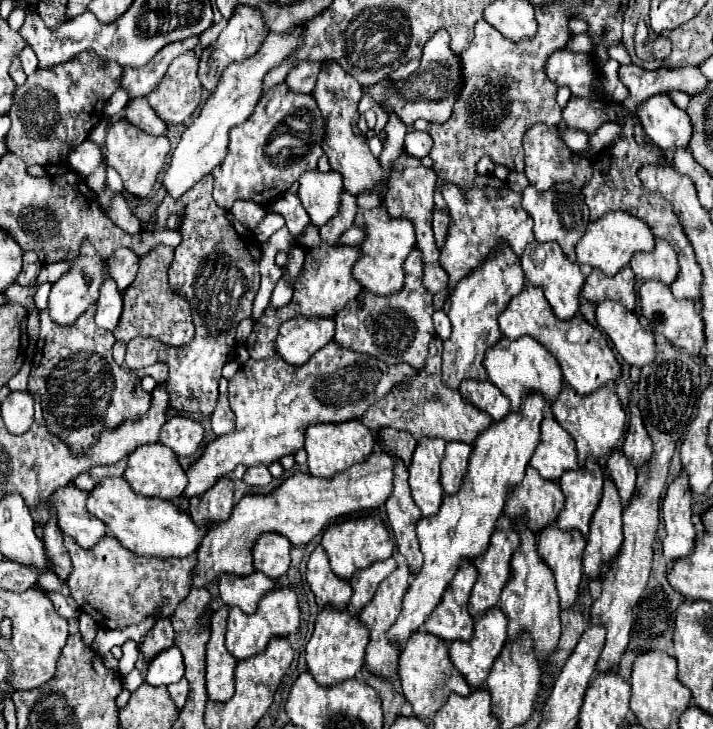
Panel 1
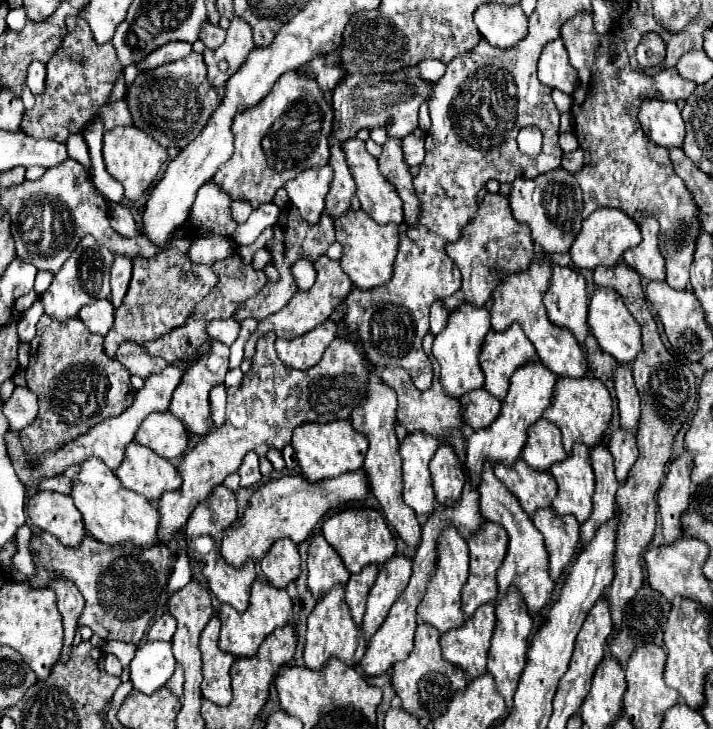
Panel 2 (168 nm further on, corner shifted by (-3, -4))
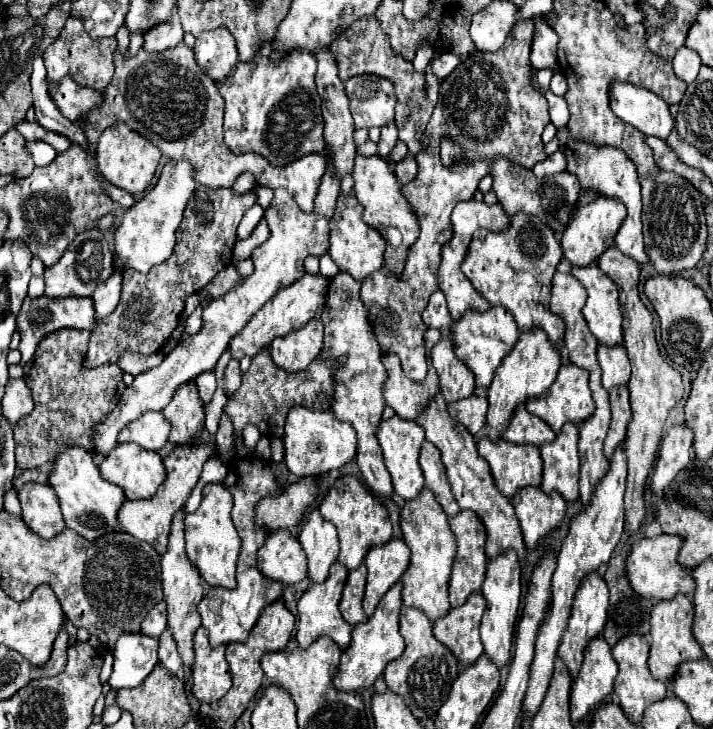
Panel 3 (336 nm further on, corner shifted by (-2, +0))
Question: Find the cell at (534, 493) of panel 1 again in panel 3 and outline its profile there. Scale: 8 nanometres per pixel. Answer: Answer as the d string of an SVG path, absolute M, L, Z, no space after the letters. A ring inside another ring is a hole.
M486 436L478 440L478 454L490 464L490 472L498 490L512 498L524 486L540 486L542 460L538 446L494 442Z

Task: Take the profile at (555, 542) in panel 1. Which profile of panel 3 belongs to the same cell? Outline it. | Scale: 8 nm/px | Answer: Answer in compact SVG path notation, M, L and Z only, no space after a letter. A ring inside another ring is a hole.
M524 488L510 500L522 528L526 548L536 548L562 522L566 500L558 492L544 494L540 488Z

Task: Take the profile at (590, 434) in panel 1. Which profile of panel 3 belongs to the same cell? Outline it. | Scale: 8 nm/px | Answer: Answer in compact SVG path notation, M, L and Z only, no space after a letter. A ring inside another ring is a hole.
M574 364L562 366L552 388L548 388L548 392L544 392L544 396L540 400L528 400L526 410L536 414L538 418L542 418L544 422L548 422L556 434L560 432L560 428L566 422L572 422L576 426L582 424L594 412L594 400L592 400L590 388L588 388L588 372L584 368L574 366Z

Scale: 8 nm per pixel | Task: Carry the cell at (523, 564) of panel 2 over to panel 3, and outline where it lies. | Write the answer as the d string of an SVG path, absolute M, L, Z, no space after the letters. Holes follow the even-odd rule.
M440 394L432 396L430 404L426 404L424 412L420 412L420 416L416 418L416 422L426 430L426 440L432 442L442 456L442 462L446 466L446 476L452 488L452 494L458 502L458 506L464 510L472 510L484 530L486 530L486 556L498 556L502 552L506 552L508 548L514 548L518 552L520 562L524 564L524 556L526 556L526 548L524 548L524 540L522 540L522 532L520 532L520 524L516 520L514 514L514 506L512 502L500 494L500 490L496 488L492 474L490 474L490 466L484 458L478 456L476 452L476 442L474 436L456 420L452 420L446 412L446 402Z

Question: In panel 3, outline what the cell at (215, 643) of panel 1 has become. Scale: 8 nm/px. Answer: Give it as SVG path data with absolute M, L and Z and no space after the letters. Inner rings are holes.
M198 628L194 634L192 694L200 702L216 702L230 690L230 668L224 658L224 646L210 648L208 632Z

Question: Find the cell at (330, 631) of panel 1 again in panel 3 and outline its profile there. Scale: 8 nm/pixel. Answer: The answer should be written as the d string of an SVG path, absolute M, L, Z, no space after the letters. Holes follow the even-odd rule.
M340 562L332 564L328 580L324 580L322 584L310 584L308 590L302 594L302 598L298 600L298 632L296 632L296 640L300 644L300 648L308 648L318 636L328 634L330 638L334 638L334 642L344 650L350 644L350 632L352 626L348 626L338 610L338 602L342 596L342 588L344 582L348 578L348 568Z

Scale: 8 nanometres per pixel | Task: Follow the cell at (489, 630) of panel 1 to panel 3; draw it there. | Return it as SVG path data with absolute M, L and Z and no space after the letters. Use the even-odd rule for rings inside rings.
M472 592L466 604L450 608L446 616L434 622L434 636L448 646L462 666L470 666L482 654L482 642L478 626L486 608L482 592Z

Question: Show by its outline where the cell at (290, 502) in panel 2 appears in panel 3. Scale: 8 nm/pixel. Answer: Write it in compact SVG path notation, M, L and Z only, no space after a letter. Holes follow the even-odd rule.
M304 478L298 484L290 484L280 496L266 498L256 506L256 524L266 526L270 532L276 528L292 528L312 506L316 494L316 478Z

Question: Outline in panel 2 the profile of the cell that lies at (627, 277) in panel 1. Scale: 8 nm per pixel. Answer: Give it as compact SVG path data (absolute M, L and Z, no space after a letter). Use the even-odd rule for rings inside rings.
M623 260L613 268L595 268L595 286L599 288L613 288L625 302L625 306L631 310L635 320L641 324L643 330L643 350L633 362L633 378L635 386L641 396L641 420L639 420L639 434L637 434L637 446L639 446L639 458L637 464L631 468L629 478L623 488L617 490L617 506L619 506L619 524L617 524L617 542L615 542L615 576L611 582L609 592L605 594L605 602L609 604L611 618L615 624L615 634L621 630L623 624L623 612L627 604L633 600L633 596L639 592L639 588L645 582L643 576L643 550L651 542L655 532L655 516L657 516L657 490L661 486L661 480L665 478L665 464L671 458L671 446L675 440L675 434L681 430L681 426L689 420L689 414L697 410L697 380L689 366L677 362L667 348L663 346L657 324L647 308L641 278L639 274L629 268Z

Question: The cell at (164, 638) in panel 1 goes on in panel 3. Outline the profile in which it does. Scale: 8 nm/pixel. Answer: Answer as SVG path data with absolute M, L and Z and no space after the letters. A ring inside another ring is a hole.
M160 600L158 604L152 606L152 612L148 612L148 616L142 622L142 632L148 636L158 638L166 628L166 604L164 600Z

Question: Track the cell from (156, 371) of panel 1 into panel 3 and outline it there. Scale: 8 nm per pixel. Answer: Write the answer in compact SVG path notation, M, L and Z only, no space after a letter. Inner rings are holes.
M128 352L128 354L122 354L118 366L120 366L122 372L138 376L140 372L146 372L148 368L156 368L162 360L164 360L162 352L156 352L156 354L150 354L150 356L140 356L140 354Z

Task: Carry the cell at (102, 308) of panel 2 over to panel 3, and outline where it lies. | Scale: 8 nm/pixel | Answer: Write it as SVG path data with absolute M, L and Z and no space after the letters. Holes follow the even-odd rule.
M38 296L38 298L24 298L24 304L20 308L20 316L16 318L16 330L20 332L20 354L22 354L22 364L26 364L32 354L36 352L40 340L60 328L84 328L90 330L96 326L96 318L94 318L94 308L92 308L92 300L48 300L46 296Z

